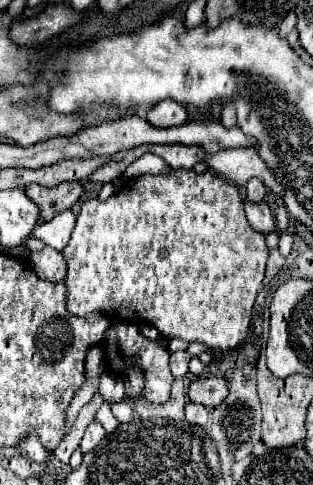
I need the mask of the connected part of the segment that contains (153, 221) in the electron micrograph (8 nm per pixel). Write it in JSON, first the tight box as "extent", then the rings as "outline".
{"extent":[62,169,268,349],"outline":[[[174,169],[166,175],[142,175],[142,177],[130,179],[120,187],[120,191],[110,195],[106,201],[98,201],[98,199],[84,201],[82,211],[76,219],[76,227],[72,231],[72,237],[70,237],[68,245],[62,249],[62,255],[64,255],[66,267],[68,267],[64,285],[68,289],[66,309],[70,313],[86,315],[86,313],[98,311],[116,321],[156,327],[162,333],[162,337],[168,337],[168,339],[180,337],[186,343],[200,341],[212,349],[234,349],[248,335],[248,327],[250,327],[250,319],[252,319],[252,305],[254,305],[258,289],[262,285],[264,271],[266,271],[268,245],[266,245],[264,233],[258,233],[250,227],[250,223],[244,215],[244,203],[242,203],[242,197],[240,197],[240,191],[236,185],[226,185],[212,173],[198,175],[192,169]]]}

